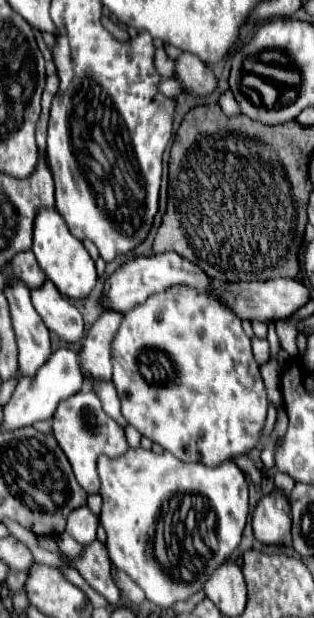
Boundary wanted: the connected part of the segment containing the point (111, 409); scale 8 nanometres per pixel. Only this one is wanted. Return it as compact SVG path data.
M92 382L92 390L100 396L102 406L104 406L104 412L110 418L114 418L120 426L126 426L126 420L120 414L120 400L118 400L118 394L116 394L114 384L112 382Z

